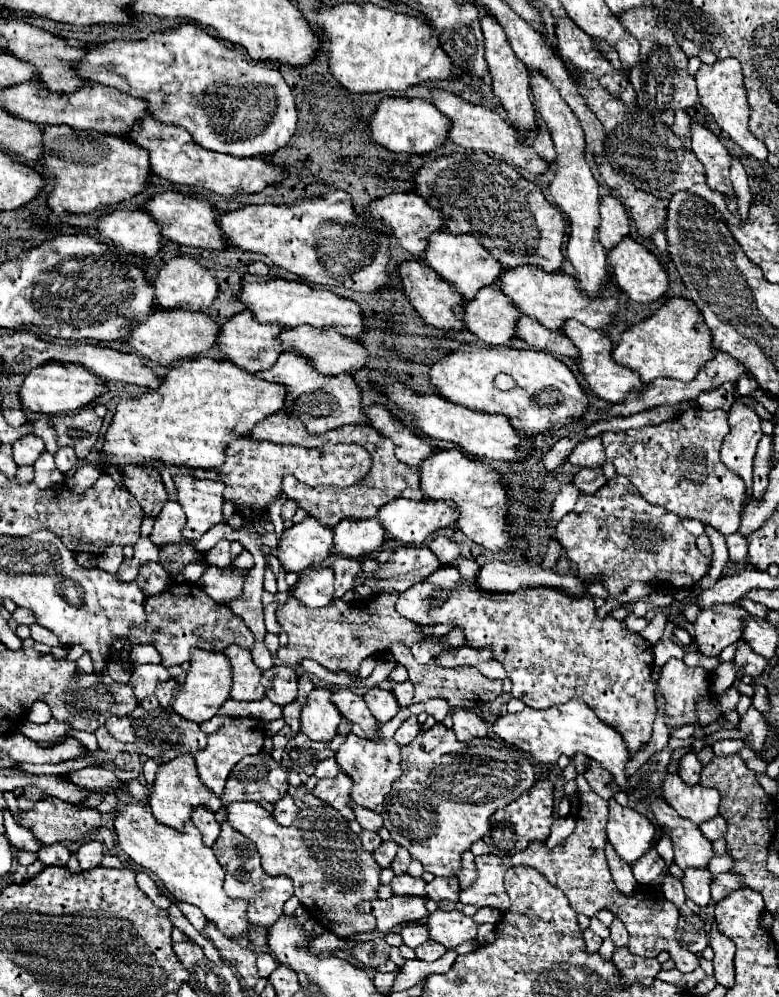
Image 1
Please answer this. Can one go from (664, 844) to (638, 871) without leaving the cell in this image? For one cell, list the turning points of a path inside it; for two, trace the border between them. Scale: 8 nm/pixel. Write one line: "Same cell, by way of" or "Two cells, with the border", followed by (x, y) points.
Two cells, with the border (654, 848), (657, 850), (659, 857), (661, 857), (661, 859), (665, 861), (666, 867), (664, 874), (666, 874)

